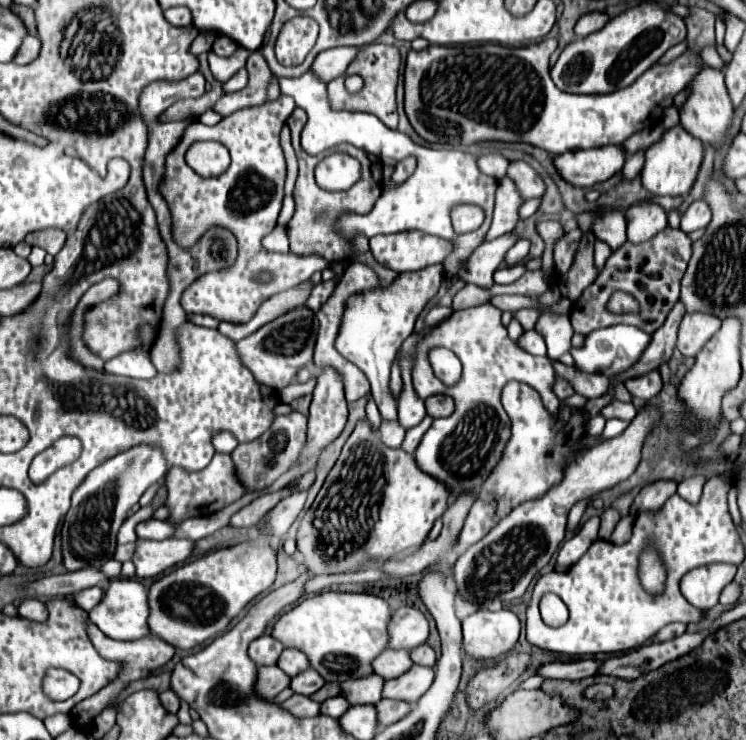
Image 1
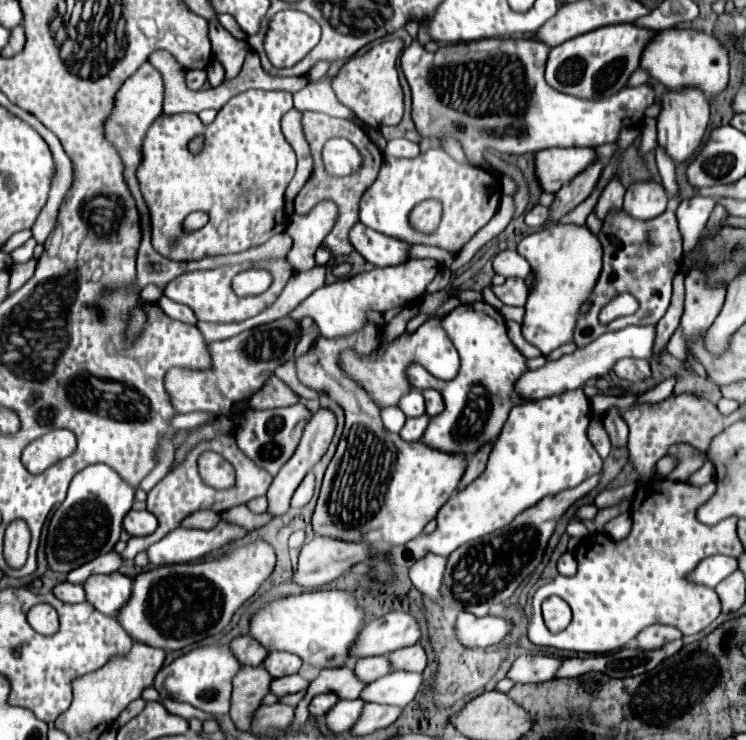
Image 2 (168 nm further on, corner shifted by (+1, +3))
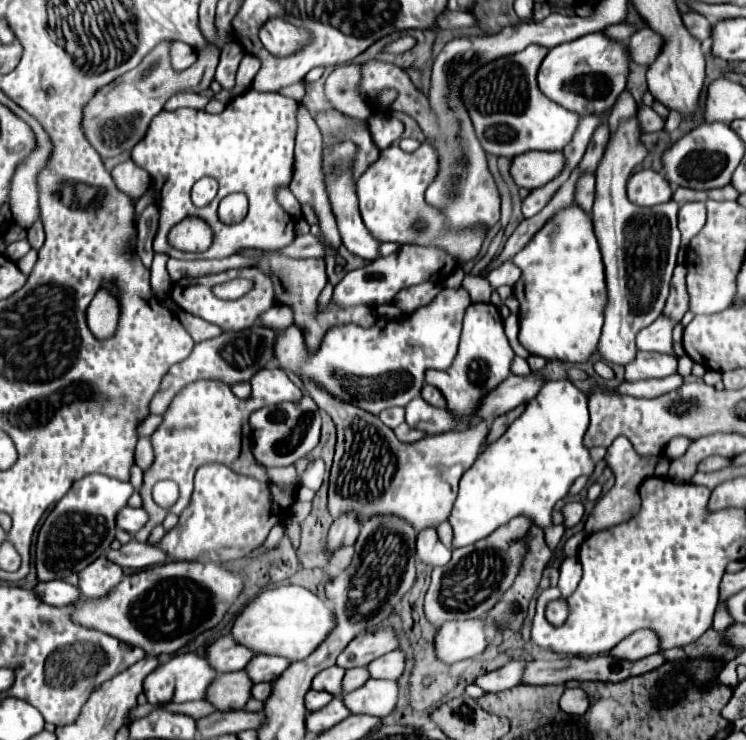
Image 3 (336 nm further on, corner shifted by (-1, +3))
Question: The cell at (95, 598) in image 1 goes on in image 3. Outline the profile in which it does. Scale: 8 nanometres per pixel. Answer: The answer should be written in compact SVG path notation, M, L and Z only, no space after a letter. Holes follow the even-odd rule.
M48 581L48 583L38 583L34 587L34 593L38 593L38 597L42 597L42 601L46 601L48 605L72 605L80 599L80 591L78 587L66 583L66 581Z

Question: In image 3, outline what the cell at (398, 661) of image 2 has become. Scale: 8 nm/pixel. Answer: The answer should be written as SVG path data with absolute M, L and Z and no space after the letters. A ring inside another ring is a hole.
M400 649L390 651L390 653L374 659L368 665L370 675L374 679L400 679L404 673L404 667L406 667L406 655Z

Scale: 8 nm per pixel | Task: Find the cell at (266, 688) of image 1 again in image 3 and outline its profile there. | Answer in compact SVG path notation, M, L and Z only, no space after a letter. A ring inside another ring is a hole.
M244 669L220 675L218 681L210 685L208 693L208 701L220 711L244 709L250 697L252 697L252 681Z

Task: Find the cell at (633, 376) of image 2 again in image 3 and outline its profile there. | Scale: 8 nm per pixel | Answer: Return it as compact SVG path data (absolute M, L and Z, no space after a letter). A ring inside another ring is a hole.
M638 119L622 123L616 135L608 141L606 157L596 173L596 201L592 209L592 223L606 267L606 323L598 341L598 355L616 365L628 365L636 359L634 337L640 329L648 327L662 315L676 255L680 249L678 231L678 203L668 201L658 207L640 209L626 197L626 181L632 169L646 157L640 143Z

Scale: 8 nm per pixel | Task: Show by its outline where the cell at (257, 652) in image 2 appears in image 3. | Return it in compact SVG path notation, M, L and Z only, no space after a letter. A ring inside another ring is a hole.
M224 635L216 639L206 651L206 657L210 659L210 663L214 663L214 669L218 669L220 673L244 669L254 655L256 653L252 649L234 641L232 635Z

